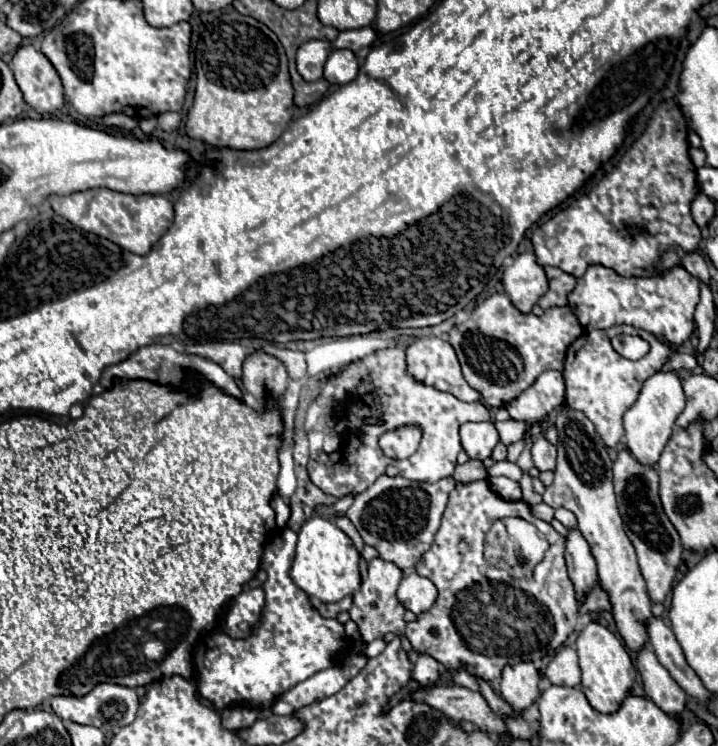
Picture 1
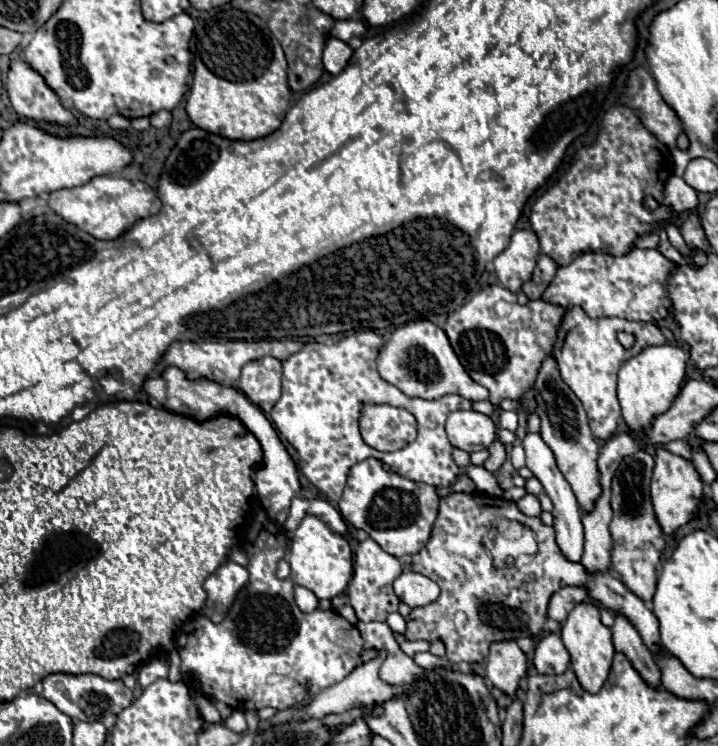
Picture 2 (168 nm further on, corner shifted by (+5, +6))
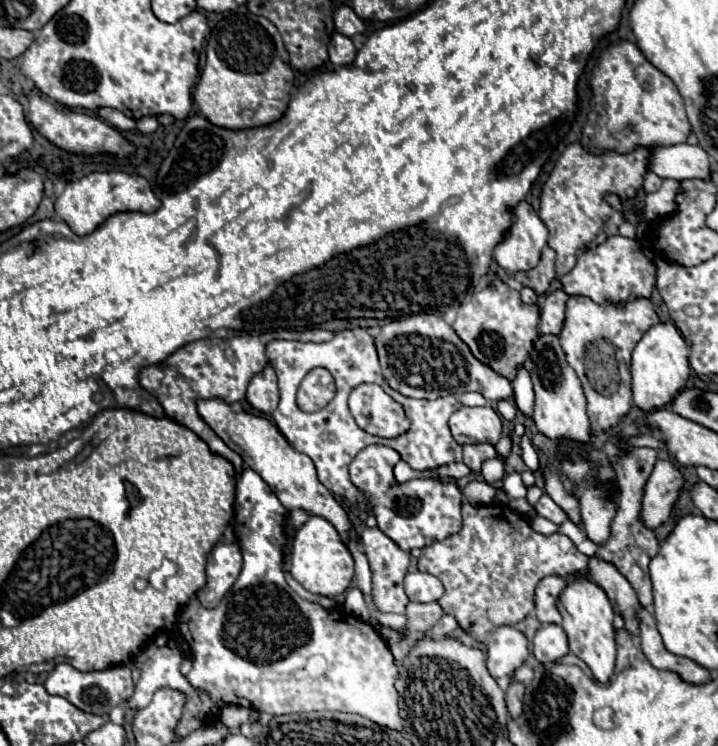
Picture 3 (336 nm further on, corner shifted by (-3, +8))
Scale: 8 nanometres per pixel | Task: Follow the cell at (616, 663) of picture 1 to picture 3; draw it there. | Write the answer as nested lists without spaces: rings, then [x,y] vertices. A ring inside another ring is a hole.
[[[578,576],[568,580],[566,588],[558,596],[558,612],[562,616],[562,630],[566,630],[570,652],[588,664],[594,678],[598,682],[608,682],[614,672],[616,660],[616,644],[614,644],[614,608],[606,596],[606,592],[592,580]]]

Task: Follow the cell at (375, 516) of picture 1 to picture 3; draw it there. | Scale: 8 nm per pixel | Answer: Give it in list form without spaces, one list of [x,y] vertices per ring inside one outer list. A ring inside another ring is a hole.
[[[372,444],[366,446],[350,464],[350,478],[354,486],[358,486],[370,498],[370,510],[378,520],[378,528],[406,552],[456,534],[462,528],[462,492],[458,486],[436,480],[410,480],[398,486],[392,470],[400,460],[398,452],[390,446]]]

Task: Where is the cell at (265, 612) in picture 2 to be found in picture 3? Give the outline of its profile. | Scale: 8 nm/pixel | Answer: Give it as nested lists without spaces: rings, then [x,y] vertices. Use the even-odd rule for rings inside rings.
[[[248,466],[236,482],[234,504],[234,530],[242,550],[242,572],[234,586],[224,594],[222,602],[214,608],[204,608],[196,596],[192,596],[178,614],[178,628],[192,648],[192,670],[188,680],[192,686],[206,690],[218,708],[238,704],[268,712],[272,716],[312,712],[312,710],[338,710],[360,714],[378,726],[402,730],[402,718],[398,710],[398,692],[394,682],[398,668],[394,656],[382,636],[372,624],[352,618],[340,610],[326,610],[316,602],[308,602],[294,594],[286,584],[282,572],[282,546],[286,542],[284,522],[288,510],[280,504],[268,484]]]

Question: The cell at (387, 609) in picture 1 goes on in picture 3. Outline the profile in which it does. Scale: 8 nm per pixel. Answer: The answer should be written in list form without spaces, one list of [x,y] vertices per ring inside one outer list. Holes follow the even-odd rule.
[[[364,528],[360,536],[360,544],[364,554],[368,556],[370,570],[372,570],[372,582],[374,582],[374,602],[380,612],[398,612],[402,614],[408,604],[408,596],[402,588],[402,580],[406,576],[408,564],[410,564],[410,554],[404,552],[394,540],[390,540],[380,528]]]

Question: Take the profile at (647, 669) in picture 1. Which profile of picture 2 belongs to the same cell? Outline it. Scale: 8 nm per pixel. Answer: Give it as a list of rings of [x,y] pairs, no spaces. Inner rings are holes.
[[[616,616],[616,622],[612,626],[612,640],[614,648],[628,656],[634,670],[642,676],[642,680],[648,686],[662,686],[662,680],[658,680],[658,664],[654,664],[654,654],[646,648],[638,630],[624,616]]]

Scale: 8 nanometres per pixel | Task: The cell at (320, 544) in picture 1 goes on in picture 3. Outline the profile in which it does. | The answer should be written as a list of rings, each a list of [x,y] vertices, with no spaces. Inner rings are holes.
[[[310,516],[306,524],[302,524],[292,540],[292,560],[290,560],[290,572],[294,580],[298,580],[308,592],[328,596],[328,598],[338,598],[342,596],[354,576],[354,558],[346,544],[340,540],[336,528],[320,518],[320,516]]]

